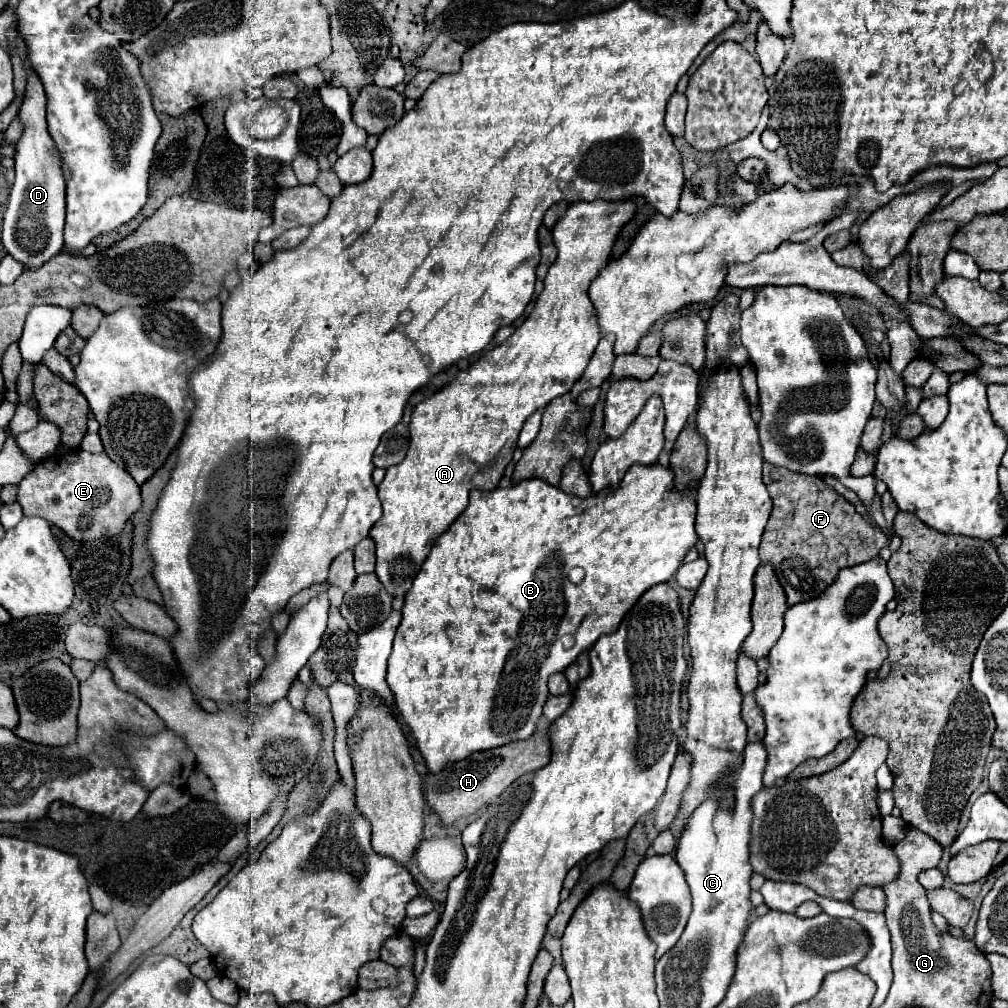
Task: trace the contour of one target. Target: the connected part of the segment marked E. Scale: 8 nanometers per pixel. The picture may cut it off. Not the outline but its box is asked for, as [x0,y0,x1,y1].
[18,448,142,542]

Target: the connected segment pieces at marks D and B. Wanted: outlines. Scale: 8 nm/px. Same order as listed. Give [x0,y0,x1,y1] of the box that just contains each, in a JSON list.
[[2,30,66,268],[386,464,698,772]]

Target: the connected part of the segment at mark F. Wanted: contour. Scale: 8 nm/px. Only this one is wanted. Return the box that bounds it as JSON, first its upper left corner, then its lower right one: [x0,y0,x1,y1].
[760,464,890,606]

